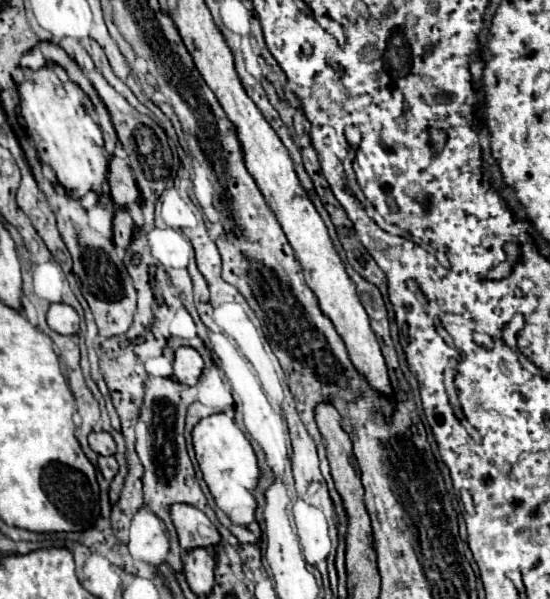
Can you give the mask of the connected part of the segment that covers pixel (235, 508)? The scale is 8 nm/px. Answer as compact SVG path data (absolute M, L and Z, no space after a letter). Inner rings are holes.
M225 413L209 415L201 419L193 429L193 449L203 471L203 479L211 495L215 497L217 507L225 511L235 525L249 525L255 519L257 503L253 497L253 489L259 479L259 467L253 447L243 435L243 431Z

